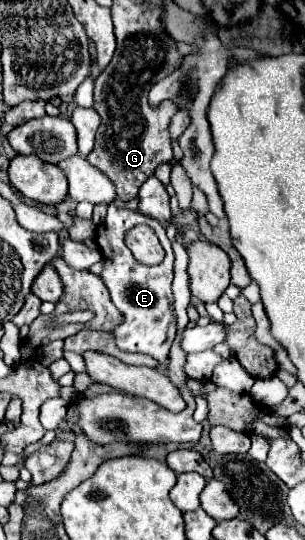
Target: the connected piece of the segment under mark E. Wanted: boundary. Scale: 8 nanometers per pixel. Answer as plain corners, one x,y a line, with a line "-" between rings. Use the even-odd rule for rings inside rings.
110,203
106,219
96,229
96,243
102,253
102,263
104,263
100,277
110,291
112,303
116,305
116,309
124,317
124,321
114,329
116,345
122,351
146,353
146,355
158,359
160,363
164,363
168,359
170,345
176,337
176,313
174,313
174,297
172,297
174,253
170,247
170,239
166,237
164,225
152,217
142,215
140,211
130,211
130,209
116,207
114,203
-
140,223
146,223
154,229
154,233
160,239
160,245
166,251
166,257
160,265
148,267
148,265
138,263
124,243
126,231
134,225
140,225

